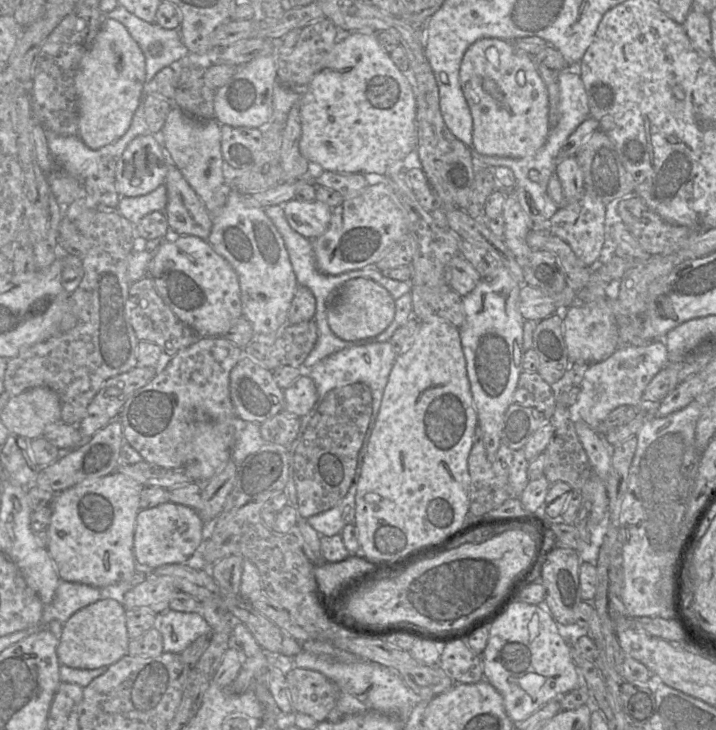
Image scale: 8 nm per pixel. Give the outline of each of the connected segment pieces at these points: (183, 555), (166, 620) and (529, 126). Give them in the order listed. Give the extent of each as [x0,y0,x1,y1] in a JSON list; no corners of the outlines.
[[133,502,204,569],[155,610,210,654],[459,38,549,158]]

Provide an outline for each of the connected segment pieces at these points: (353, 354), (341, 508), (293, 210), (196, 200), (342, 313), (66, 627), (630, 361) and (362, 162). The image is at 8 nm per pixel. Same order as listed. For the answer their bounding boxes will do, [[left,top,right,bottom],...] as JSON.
[[299,341,397,422],[306,475,359,536],[280,198,332,240],[164,162,212,241],[327,278,395,341],[57,599,130,669],[571,340,669,435],[299,32,417,175]]

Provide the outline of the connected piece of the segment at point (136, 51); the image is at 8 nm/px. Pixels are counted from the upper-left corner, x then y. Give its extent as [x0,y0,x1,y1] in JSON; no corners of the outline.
[76,18,146,150]

